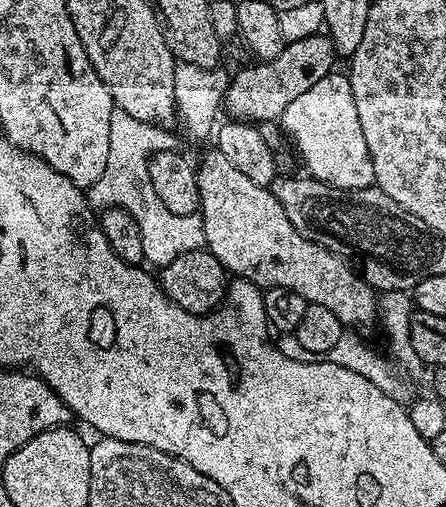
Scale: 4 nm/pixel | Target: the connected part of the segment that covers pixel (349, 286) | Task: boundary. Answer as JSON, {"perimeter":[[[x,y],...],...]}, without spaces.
{"perimeter":[[[210,149],[202,160],[197,160],[196,170],[202,202],[200,214],[206,238],[205,250],[211,251],[216,261],[220,261],[220,265],[224,265],[231,276],[238,275],[234,277],[247,283],[255,283],[259,289],[292,289],[292,293],[300,293],[300,297],[304,297],[307,304],[315,303],[332,309],[332,313],[340,317],[343,328],[346,329],[362,329],[358,327],[366,327],[373,319],[375,322],[379,318],[380,299],[374,288],[369,287],[362,280],[361,274],[341,255],[332,253],[327,247],[316,245],[296,233],[292,221],[284,217],[284,208],[280,206],[280,201],[276,201],[270,187],[261,187],[256,185],[256,181],[244,177],[244,173],[240,173],[240,169],[236,169],[232,161],[228,161],[228,157],[224,157],[224,153],[217,149]]]}

